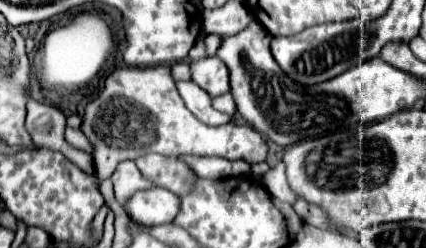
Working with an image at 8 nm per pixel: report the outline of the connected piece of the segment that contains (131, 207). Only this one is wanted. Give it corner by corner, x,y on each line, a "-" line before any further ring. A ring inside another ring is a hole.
161,187
137,191
125,205
125,211
141,225
165,225
179,213
179,195

